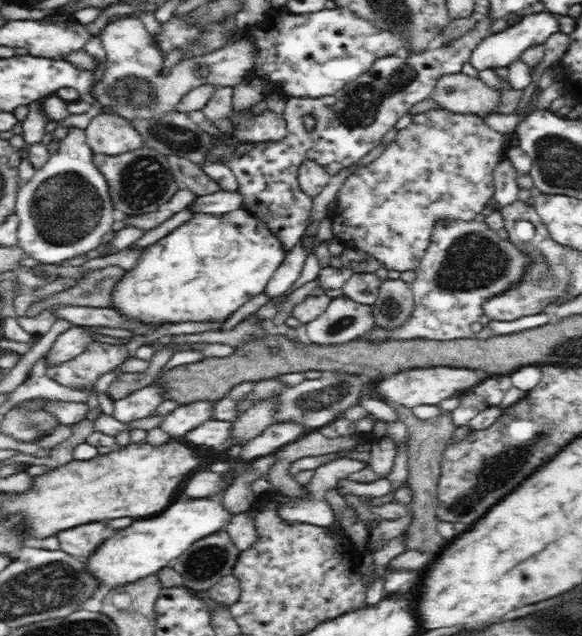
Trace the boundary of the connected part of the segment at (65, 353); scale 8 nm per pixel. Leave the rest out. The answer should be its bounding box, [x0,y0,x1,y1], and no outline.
[42,326,95,367]

